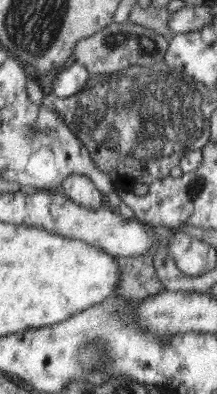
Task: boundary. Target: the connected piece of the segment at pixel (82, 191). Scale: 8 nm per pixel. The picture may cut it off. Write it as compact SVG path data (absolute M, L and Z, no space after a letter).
M79 173L69 175L61 183L65 195L81 206L96 209L106 205L105 195L93 184L93 181Z

